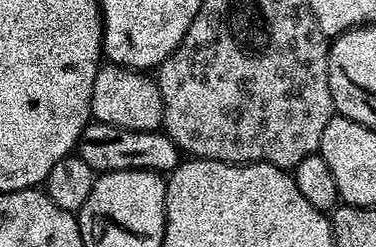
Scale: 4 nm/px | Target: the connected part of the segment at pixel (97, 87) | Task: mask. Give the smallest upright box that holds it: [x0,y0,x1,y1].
[91,63,164,132]

